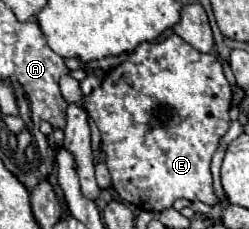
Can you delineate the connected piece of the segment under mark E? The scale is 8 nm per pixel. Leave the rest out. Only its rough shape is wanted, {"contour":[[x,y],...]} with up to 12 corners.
{"contour":[[140,43],[84,107],[122,201],[216,205],[214,53]]}

